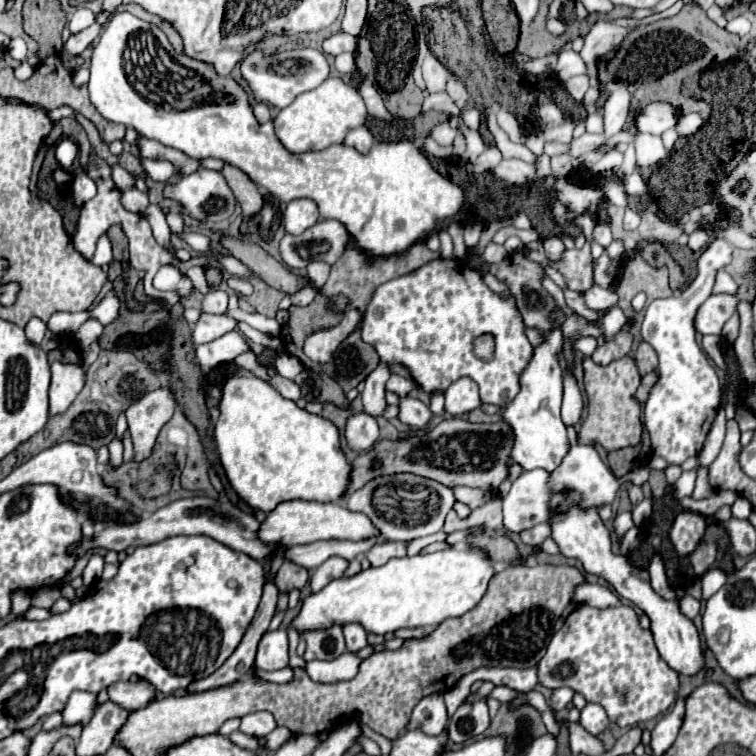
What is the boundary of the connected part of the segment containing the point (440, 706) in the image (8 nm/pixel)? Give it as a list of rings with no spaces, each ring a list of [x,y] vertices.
[[[442,695],[424,697],[412,711],[408,729],[420,729],[426,735],[440,735],[448,727],[448,711]]]

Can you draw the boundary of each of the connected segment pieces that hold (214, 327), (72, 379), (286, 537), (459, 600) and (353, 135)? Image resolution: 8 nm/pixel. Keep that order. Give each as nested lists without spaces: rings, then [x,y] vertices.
[[[200,313],[198,321],[192,325],[192,341],[194,345],[202,345],[222,337],[224,333],[236,329],[236,321],[228,315],[210,315]]]
[[[52,363],[50,415],[64,413],[84,387],[84,367],[72,363]]]
[[[284,501],[278,503],[276,509],[266,513],[266,519],[258,527],[258,539],[266,545],[278,545],[278,547],[290,547],[290,545],[304,545],[324,539],[366,539],[376,535],[378,531],[370,523],[366,515],[348,511],[342,503],[318,503],[318,501]]]
[[[444,549],[436,553],[426,555],[414,555],[414,557],[396,557],[390,559],[382,567],[368,567],[352,577],[340,577],[332,579],[326,587],[322,587],[318,593],[310,593],[302,599],[298,615],[292,619],[290,627],[294,627],[298,633],[316,631],[316,629],[328,629],[332,625],[348,625],[348,623],[360,623],[368,633],[386,635],[394,633],[402,627],[436,627],[442,621],[450,617],[460,617],[472,607],[478,605],[482,599],[490,577],[494,575],[492,565],[488,563],[486,553],[476,549]]]
[[[356,127],[356,129],[348,131],[348,135],[344,137],[344,145],[354,147],[360,153],[366,153],[374,145],[374,137],[366,127]]]

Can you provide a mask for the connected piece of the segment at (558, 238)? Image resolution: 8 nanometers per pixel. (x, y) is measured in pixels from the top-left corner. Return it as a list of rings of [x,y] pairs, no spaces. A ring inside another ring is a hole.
[[[552,235],[552,237],[546,237],[542,241],[544,245],[544,251],[546,251],[546,257],[548,261],[560,261],[562,259],[562,253],[566,251],[564,243],[562,243],[562,235]]]

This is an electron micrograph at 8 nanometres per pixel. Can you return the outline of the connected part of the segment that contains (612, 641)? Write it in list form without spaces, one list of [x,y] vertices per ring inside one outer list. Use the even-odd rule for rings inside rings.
[[[586,603],[578,605],[566,617],[562,629],[556,631],[556,635],[552,635],[546,655],[538,663],[538,681],[548,689],[572,687],[586,701],[600,703],[606,709],[610,721],[620,727],[634,727],[660,715],[676,701],[676,689],[678,689],[676,671],[670,669],[668,663],[660,657],[652,633],[640,627],[634,609],[626,605],[606,607],[606,609],[598,609]]]

